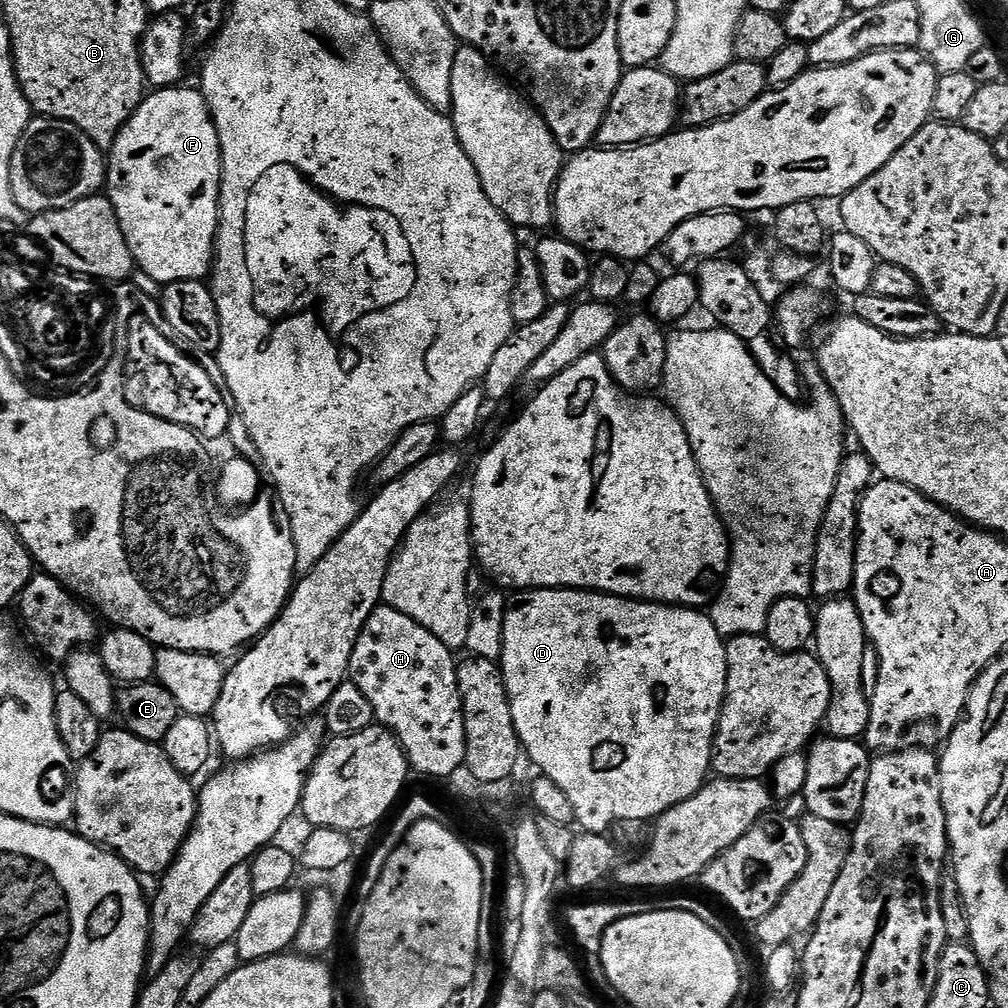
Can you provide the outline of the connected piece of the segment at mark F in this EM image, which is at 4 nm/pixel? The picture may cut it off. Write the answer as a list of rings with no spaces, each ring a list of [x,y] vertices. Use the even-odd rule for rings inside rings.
[[[195,87],[158,88],[145,95],[140,105],[118,134],[106,156],[106,195],[118,214],[118,222],[122,226],[122,234],[126,234],[126,246],[130,246],[130,254],[135,267],[140,268],[152,280],[157,280],[160,286],[165,286],[183,280],[203,281],[211,273],[216,250],[216,229],[220,227],[220,175],[222,174],[222,150],[218,142],[218,130],[212,121],[208,103],[203,92]]]

